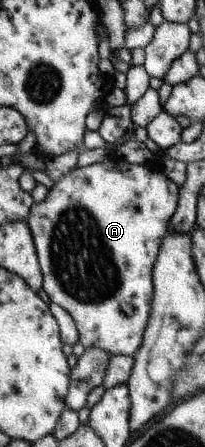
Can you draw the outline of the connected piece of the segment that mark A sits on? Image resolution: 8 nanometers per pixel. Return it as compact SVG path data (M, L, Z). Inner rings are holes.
M120 159L118 162L106 160L102 164L94 163L83 168L74 167L70 172L67 172L53 183L52 188L47 190L47 194L42 202L31 204L26 218L26 226L28 226L28 232L32 234L35 253L42 275L42 290L48 296L49 302L61 306L72 317L77 328L77 333L79 334L78 342L82 344L84 349L101 348L102 351L110 352L112 355L124 354L133 356L140 346L144 327L150 314L150 303L153 293L153 284L151 281L153 262L159 251L160 240L164 238L164 232L167 230L170 216L174 214L174 208L176 208L178 185L168 180L162 172L150 170L145 165L130 164L128 161L124 162L124 159Z

